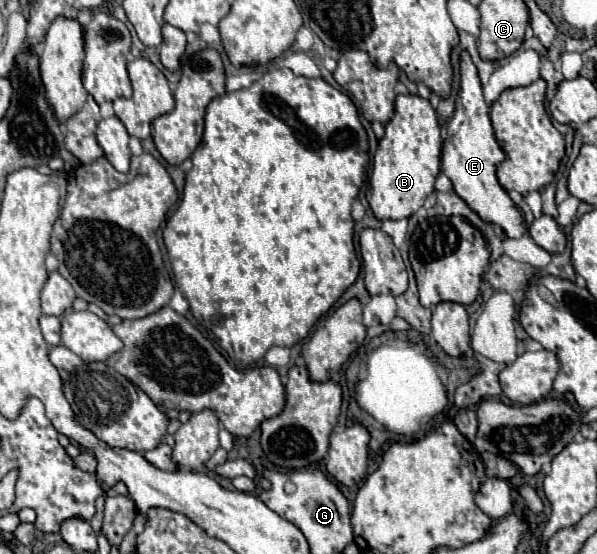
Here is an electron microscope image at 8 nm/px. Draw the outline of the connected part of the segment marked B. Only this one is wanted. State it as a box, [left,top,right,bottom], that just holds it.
[366,95,440,221]

